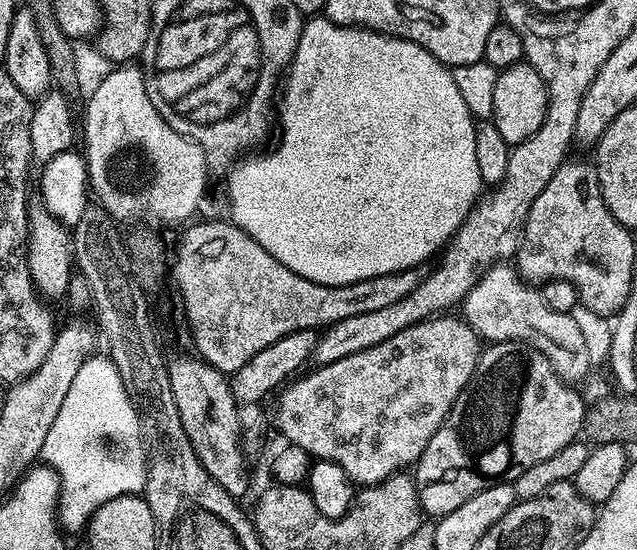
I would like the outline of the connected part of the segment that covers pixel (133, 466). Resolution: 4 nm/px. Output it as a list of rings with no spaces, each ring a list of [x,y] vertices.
[[[96,353],[85,361],[85,365],[81,365],[57,418],[49,428],[49,437],[45,437],[41,456],[42,462],[59,474],[57,514],[64,532],[82,532],[102,503],[122,495],[139,495],[146,488],[149,451],[147,455],[147,447],[143,444],[143,423],[139,420],[139,411],[134,402],[136,400],[123,383],[115,362],[106,354]]]

